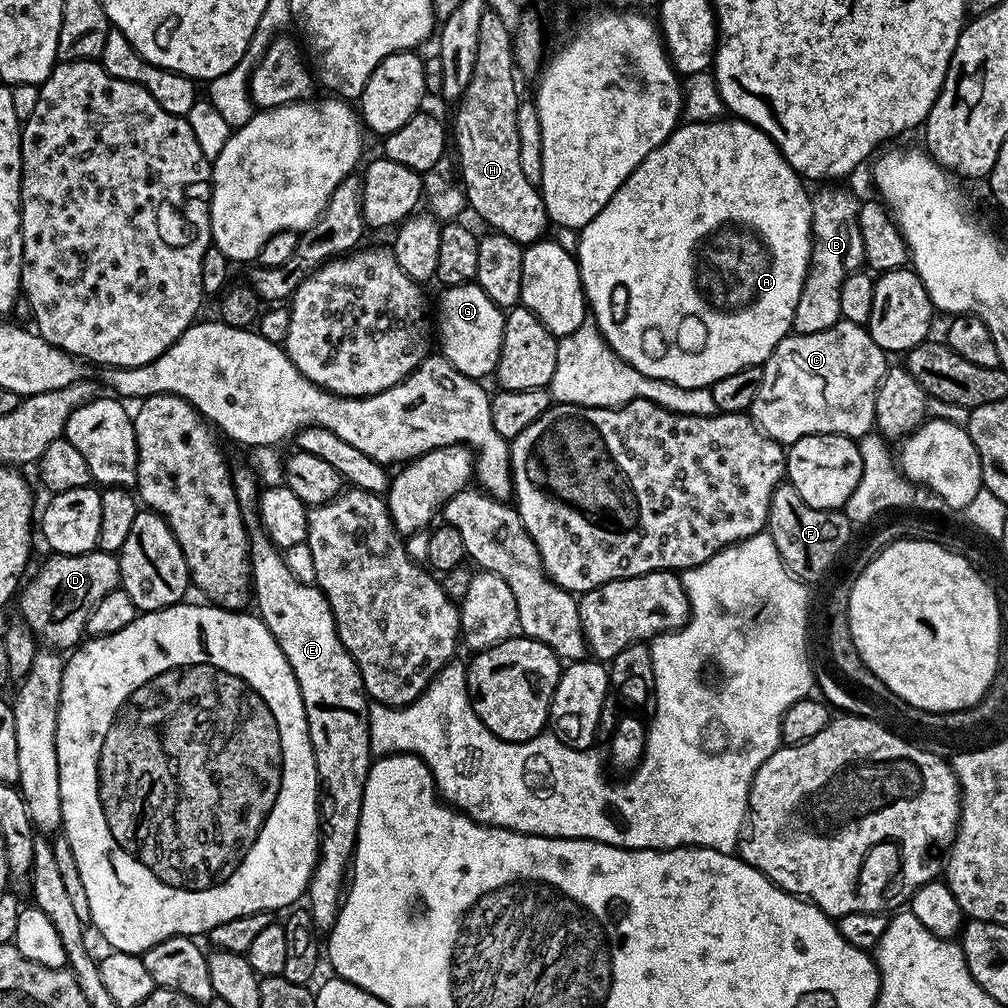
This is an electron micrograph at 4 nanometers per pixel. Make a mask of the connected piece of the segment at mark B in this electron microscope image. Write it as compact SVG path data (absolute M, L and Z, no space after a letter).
M820 186L817 192L811 193L812 257L808 263L802 294L798 294L798 306L794 306L792 332L797 336L830 330L830 326L840 321L838 294L842 290L842 282L846 282L851 272L861 271L864 264L862 230L858 226L861 201L856 200L854 193L836 187L840 186Z

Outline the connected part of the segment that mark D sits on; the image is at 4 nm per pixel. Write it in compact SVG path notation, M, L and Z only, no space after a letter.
M99 550L83 552L81 556L52 554L49 557L49 560L40 568L40 577L30 581L28 585L25 583L19 589L19 619L27 624L28 629L41 645L52 650L65 650L64 648L72 650L85 639L84 627L86 618L90 618L90 610L94 610L94 606L98 606L98 602L102 598L106 598L106 594L110 594L115 588L120 587L120 561L113 553Z

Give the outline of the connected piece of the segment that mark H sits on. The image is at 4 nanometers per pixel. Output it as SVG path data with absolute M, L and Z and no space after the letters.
M486 10L482 14L482 22L478 25L478 58L474 58L474 78L470 78L470 86L460 95L456 108L456 132L454 128L454 152L460 159L460 176L464 195L468 198L468 208L476 211L489 225L489 229L501 232L506 238L518 242L522 246L545 239L550 221L546 214L544 200L540 196L537 185L526 178L522 170L522 161L518 159L518 106L522 99L516 93L516 76L518 69L512 58L512 41L514 32L506 29L496 13Z

